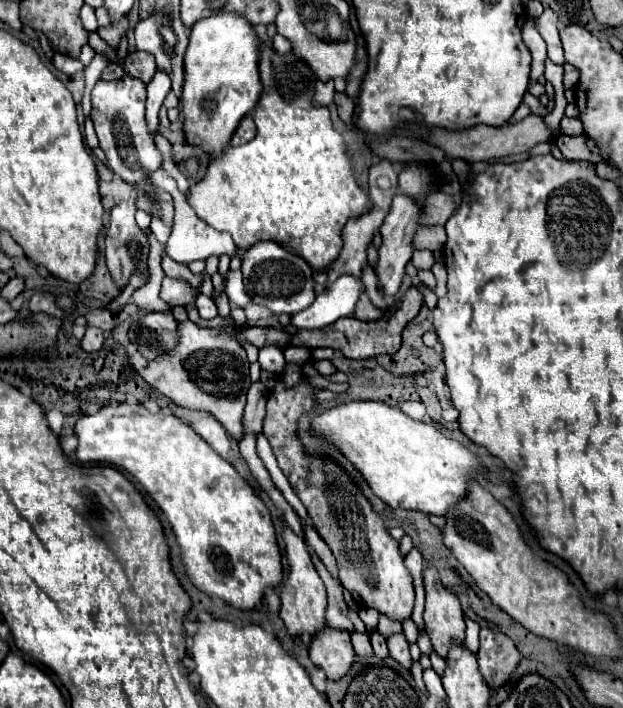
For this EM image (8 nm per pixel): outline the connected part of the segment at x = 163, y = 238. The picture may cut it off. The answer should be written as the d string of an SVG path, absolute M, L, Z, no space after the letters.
M152 217L150 228L160 243L165 244L167 242L171 228L167 227L161 219Z

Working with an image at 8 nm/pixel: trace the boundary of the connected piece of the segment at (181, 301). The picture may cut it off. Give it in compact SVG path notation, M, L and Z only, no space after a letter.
M166 278L162 280L162 290L160 290L160 298L172 306L188 306L194 300L194 292L190 288L190 284L180 282L180 280L172 280Z

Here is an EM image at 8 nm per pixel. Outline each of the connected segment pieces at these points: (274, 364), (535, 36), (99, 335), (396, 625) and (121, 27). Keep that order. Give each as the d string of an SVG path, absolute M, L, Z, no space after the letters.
M262 346L258 350L258 362L260 362L262 370L272 372L272 374L280 374L286 366L282 348L278 348L278 346Z
M528 20L526 26L522 28L522 36L524 42L532 54L532 72L530 72L530 80L536 82L542 74L544 74L544 58L546 58L546 42L542 40L542 36L538 34L538 30L534 28L534 22Z
M88 326L84 338L80 340L80 348L90 354L90 352L98 352L102 348L102 344L104 344L104 332L100 328Z
M380 616L378 632L380 632L384 638L388 638L388 636L394 634L394 632L402 632L402 624L400 624L400 622L392 622L392 620L386 618L386 616Z
M122 18L122 20L118 20L118 22L112 22L110 26L98 28L98 34L100 34L100 38L106 40L112 48L116 48L118 42L120 42L120 36L122 36L126 30L128 30L128 20Z

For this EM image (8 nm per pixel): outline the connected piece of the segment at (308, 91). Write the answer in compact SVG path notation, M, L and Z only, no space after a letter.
M270 44L260 50L260 78L262 96L252 110L252 118L258 128L256 138L244 146L228 148L222 156L214 158L206 176L192 184L186 198L200 220L214 230L228 232L242 250L248 250L256 242L270 240L284 246L284 250L300 254L300 258L310 262L312 270L324 272L342 250L344 224L350 218L364 214L364 210L370 208L370 198L354 180L342 136L332 128L328 110L312 106L314 72L294 54L276 54Z

